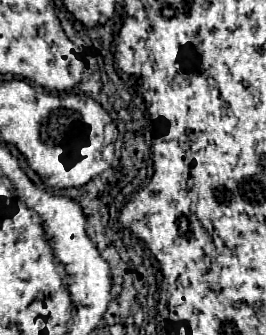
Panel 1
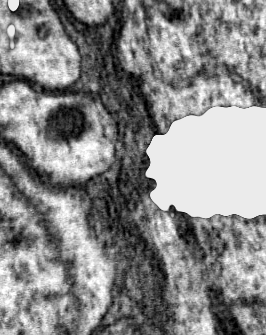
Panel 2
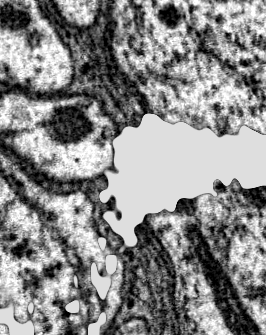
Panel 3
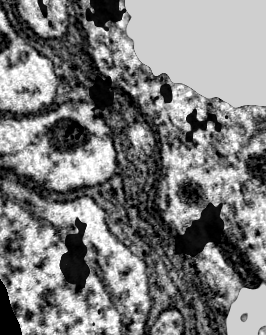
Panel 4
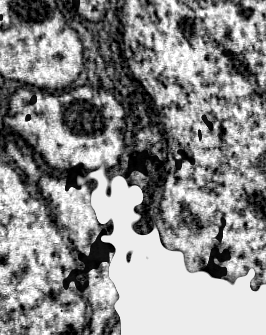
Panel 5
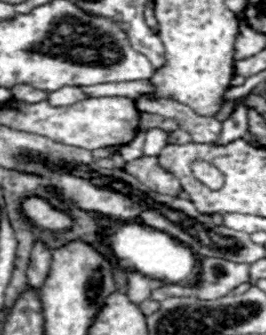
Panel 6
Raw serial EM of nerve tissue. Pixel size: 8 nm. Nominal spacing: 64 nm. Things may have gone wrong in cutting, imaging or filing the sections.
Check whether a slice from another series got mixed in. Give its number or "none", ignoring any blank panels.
6

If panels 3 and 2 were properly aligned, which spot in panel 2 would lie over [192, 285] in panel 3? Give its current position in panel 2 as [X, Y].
[184, 289]

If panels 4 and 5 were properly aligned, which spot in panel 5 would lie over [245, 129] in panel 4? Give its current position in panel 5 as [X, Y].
[251, 159]

